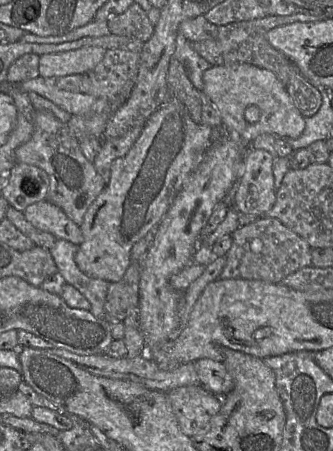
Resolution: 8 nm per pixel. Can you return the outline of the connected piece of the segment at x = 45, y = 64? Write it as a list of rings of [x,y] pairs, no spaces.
[[[93,46],[41,55],[39,76],[61,77],[88,72],[96,67],[105,53],[106,49]]]

